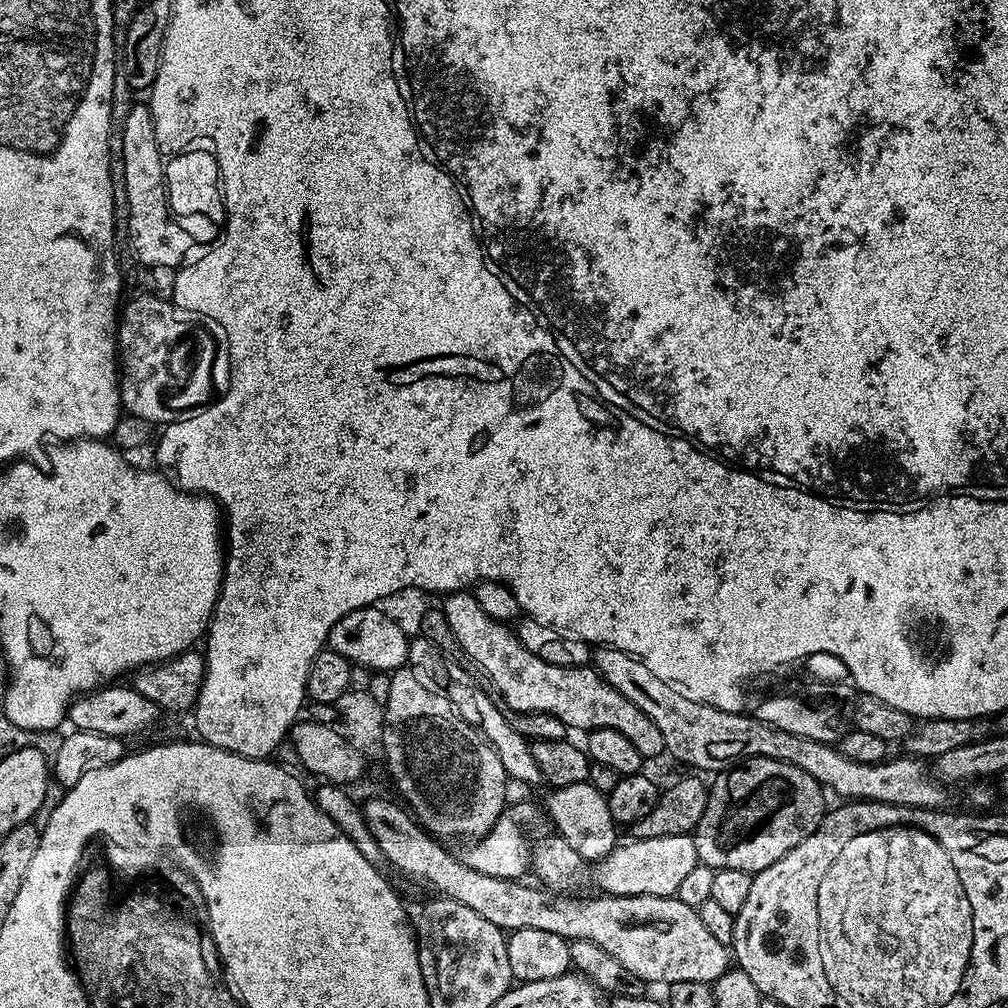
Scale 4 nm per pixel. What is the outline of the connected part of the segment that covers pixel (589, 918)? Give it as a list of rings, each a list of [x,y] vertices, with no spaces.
[[[372,796],[368,801],[366,799],[363,801],[362,807],[364,809],[366,822],[370,826],[370,834],[374,834],[374,842],[378,842],[378,850],[382,850],[384,860],[387,861],[387,863],[392,863],[393,866],[398,868],[404,875],[413,876],[414,879],[421,880],[424,884],[429,884],[434,890],[433,893],[442,896],[449,896],[452,900],[457,900],[466,906],[470,906],[470,910],[478,910],[478,914],[482,914],[482,918],[486,918],[486,922],[494,922],[494,926],[498,926],[505,930],[515,930],[518,928],[550,930],[550,934],[558,934],[564,940],[569,942],[573,940],[598,942],[598,946],[602,946],[602,950],[606,950],[606,954],[610,954],[610,958],[622,962],[622,966],[626,966],[626,970],[630,970],[630,974],[634,974],[642,982],[647,982],[649,985],[652,983],[667,986],[674,982],[706,982],[707,984],[711,984],[713,980],[718,979],[718,977],[728,971],[730,967],[729,945],[718,942],[718,938],[714,938],[714,934],[710,934],[710,930],[706,930],[706,926],[702,922],[699,911],[690,906],[686,906],[686,902],[677,900],[675,896],[609,896],[607,894],[595,894],[596,896],[590,896],[586,900],[580,900],[584,898],[579,898],[570,894],[557,894],[555,892],[550,892],[547,888],[537,886],[535,883],[532,883],[532,885],[524,884],[528,882],[521,882],[520,880],[499,880],[498,878],[490,878],[490,874],[478,874],[478,870],[474,870],[470,866],[463,864],[462,861],[460,861],[459,855],[457,855],[455,851],[447,852],[442,846],[444,844],[419,823],[412,812],[410,812],[403,803],[397,802],[397,804],[395,804],[394,801],[387,800],[384,796]]]

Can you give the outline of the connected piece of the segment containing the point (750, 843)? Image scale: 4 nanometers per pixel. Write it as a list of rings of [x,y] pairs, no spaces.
[[[774,758],[741,760],[740,763],[724,769],[713,780],[716,781],[711,781],[706,810],[702,810],[694,839],[699,863],[717,870],[746,870],[755,874],[774,866],[774,862],[790,854],[790,850],[794,850],[798,842],[810,838],[810,834],[818,830],[826,815],[826,792],[822,785],[798,766],[790,766]]]

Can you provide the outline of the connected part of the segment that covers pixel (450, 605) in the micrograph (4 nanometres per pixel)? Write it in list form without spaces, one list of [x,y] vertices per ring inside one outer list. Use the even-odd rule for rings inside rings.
[[[471,591],[449,592],[443,600],[442,611],[446,614],[446,622],[450,622],[450,630],[454,630],[454,638],[458,638],[458,646],[462,646],[462,650],[474,658],[476,665],[500,691],[504,701],[516,712],[554,714],[554,718],[562,721],[569,730],[618,730],[618,734],[634,742],[640,756],[651,758],[665,755],[658,726],[654,726],[654,722],[646,718],[646,714],[642,714],[642,710],[638,710],[630,698],[611,688],[595,667],[563,668],[542,662],[542,658],[530,654],[530,650],[522,646],[515,631],[505,621],[490,618],[490,614],[478,606]]]

